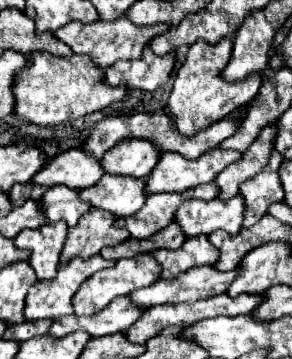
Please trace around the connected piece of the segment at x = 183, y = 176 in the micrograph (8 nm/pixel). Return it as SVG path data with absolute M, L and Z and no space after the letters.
M220 148L206 152L200 156L200 160L184 160L176 152L166 152L150 172L144 194L150 196L156 192L184 192L198 184L212 182L218 172L236 160L240 160L240 152Z

